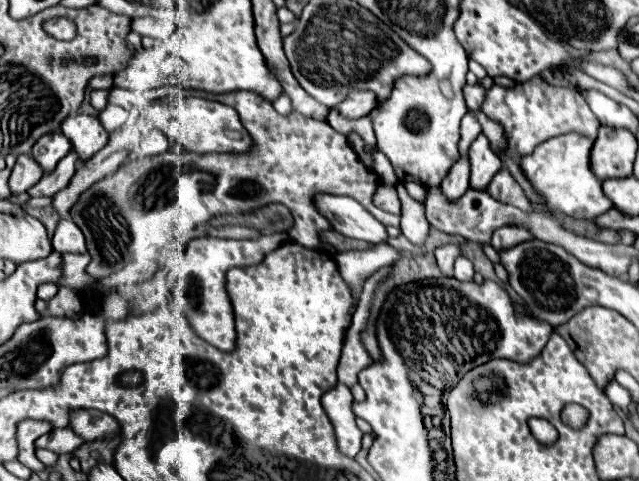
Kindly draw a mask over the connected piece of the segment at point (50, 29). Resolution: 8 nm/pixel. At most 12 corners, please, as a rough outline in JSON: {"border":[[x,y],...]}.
{"border":[[68,18],[47,20],[45,32],[58,40],[76,36],[76,26]]}

